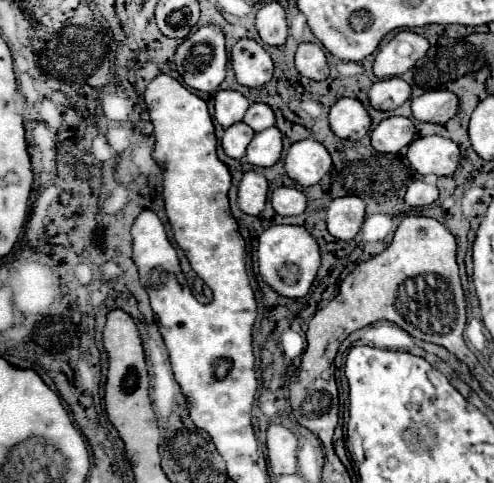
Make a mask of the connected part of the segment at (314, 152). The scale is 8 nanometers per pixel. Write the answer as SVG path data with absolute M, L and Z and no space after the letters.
M301 140L291 144L283 168L291 180L307 188L317 184L331 168L331 156L323 144L315 140Z

